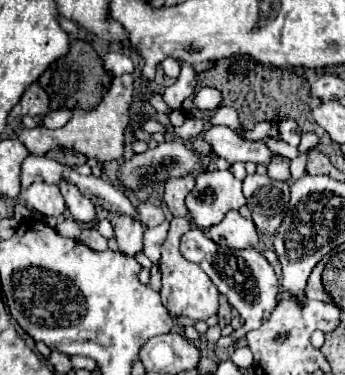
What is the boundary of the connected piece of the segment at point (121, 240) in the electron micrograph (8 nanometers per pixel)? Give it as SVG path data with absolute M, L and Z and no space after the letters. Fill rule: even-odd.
M118 216L116 224L114 224L114 234L118 240L118 248L126 254L138 254L142 252L142 234L144 234L144 226L140 224L140 220L130 218L130 216Z

